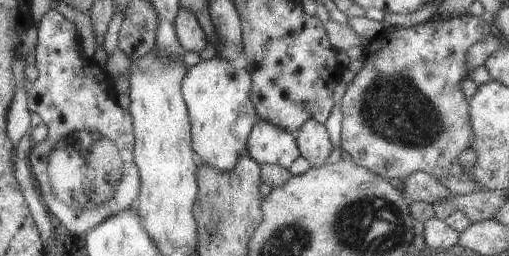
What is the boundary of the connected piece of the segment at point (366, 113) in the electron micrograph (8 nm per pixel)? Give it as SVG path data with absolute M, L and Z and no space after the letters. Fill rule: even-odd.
M478 16L432 18L417 26L402 26L372 39L364 48L363 66L355 74L340 101L342 149L352 160L386 178L404 179L423 171L440 178L463 175L469 170L456 160L472 149L474 128L470 124L469 98L462 90L462 82L469 78L466 66L468 50L488 38L490 24Z

